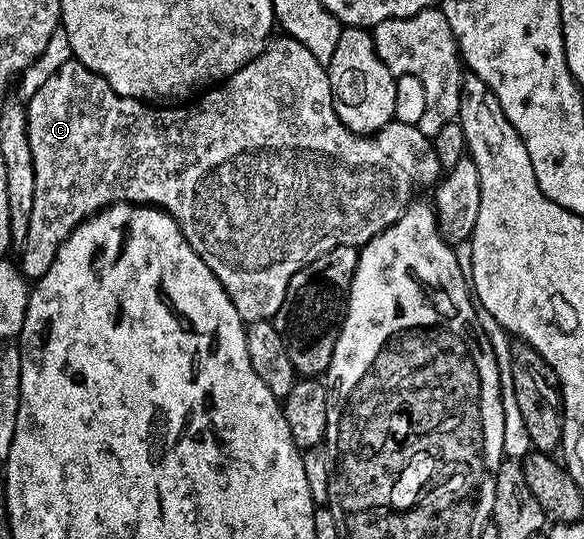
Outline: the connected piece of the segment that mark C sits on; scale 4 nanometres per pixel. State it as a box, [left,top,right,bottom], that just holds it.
[25,37,445,325]

